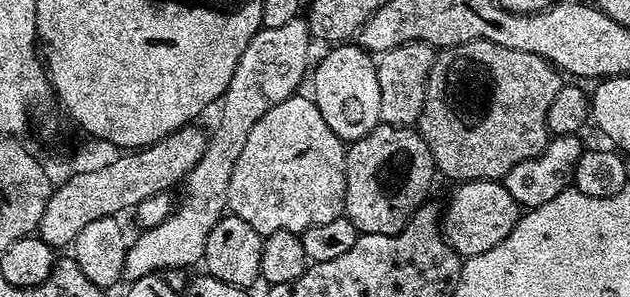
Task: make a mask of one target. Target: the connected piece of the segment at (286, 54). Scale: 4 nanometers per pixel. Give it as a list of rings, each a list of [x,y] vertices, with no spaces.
[[[297,17],[277,27],[261,26],[250,45],[246,45],[246,53],[242,53],[238,69],[234,69],[234,77],[230,77],[230,85],[224,90],[219,104],[220,124],[208,135],[202,161],[198,161],[198,165],[194,165],[194,169],[190,169],[188,176],[183,179],[184,196],[178,199],[162,225],[141,230],[140,236],[131,240],[125,253],[125,280],[163,273],[172,267],[192,269],[195,263],[197,266],[203,260],[206,237],[210,237],[210,229],[214,229],[214,225],[218,225],[218,221],[226,214],[230,173],[234,173],[234,164],[246,146],[250,129],[254,129],[254,125],[258,125],[260,118],[274,109],[274,105],[286,101],[301,90],[300,82],[303,79],[305,82],[310,71],[308,50],[312,46],[314,40],[308,30],[307,18]]]

